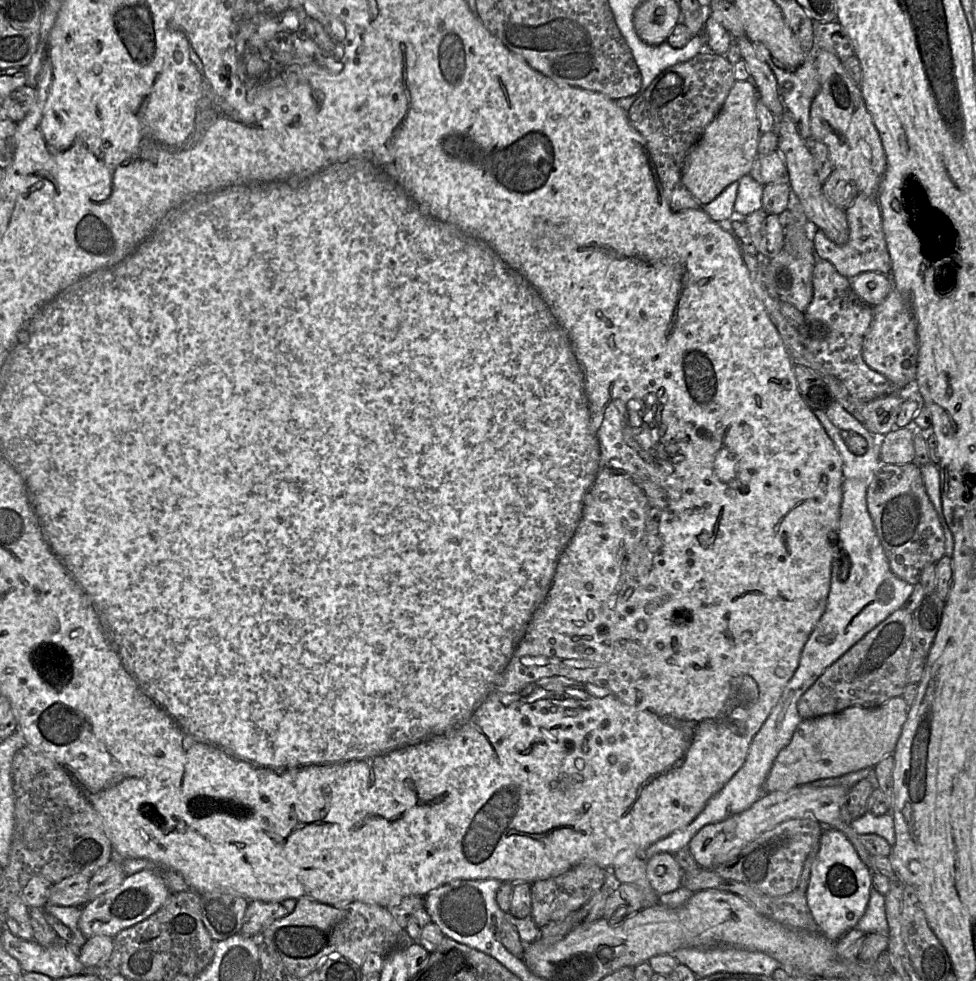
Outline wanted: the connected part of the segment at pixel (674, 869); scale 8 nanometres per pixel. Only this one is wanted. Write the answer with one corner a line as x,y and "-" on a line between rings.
668,852
656,854
647,861
647,878
658,895
679,889
683,872
674,855

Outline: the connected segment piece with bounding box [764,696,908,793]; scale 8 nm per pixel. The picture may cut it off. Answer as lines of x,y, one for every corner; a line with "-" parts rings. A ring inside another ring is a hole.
898,696
877,708
852,706
840,713
802,720
790,743
775,758
764,782
765,793
788,791
816,780
873,768
886,756
892,756
907,714
908,705

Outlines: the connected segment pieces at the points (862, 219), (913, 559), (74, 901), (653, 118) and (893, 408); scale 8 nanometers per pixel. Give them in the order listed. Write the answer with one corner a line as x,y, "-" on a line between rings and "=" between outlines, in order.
859,193
845,213
850,232
847,243
838,245
821,230
814,229
811,231
811,239
816,256
830,262
840,275
849,280
864,272
876,272
890,276
891,258
887,249
881,211
876,197
=
915,463
882,464
867,481
867,508
880,539
891,571
912,585
920,583
922,570
945,556
945,536
937,512
925,489
921,468
=
75,875
50,888
45,913
49,914
49,907
82,908
85,903
89,878
=
705,48
693,58
658,74
627,111
630,125
645,139
647,152
674,212
703,206
682,184
682,166
688,152
720,112
735,82
734,65
725,55
=
891,394
866,403
863,408
864,427
872,433
882,434
883,436
891,432
893,429
900,429
895,428
895,422
903,401
904,398
901,395

